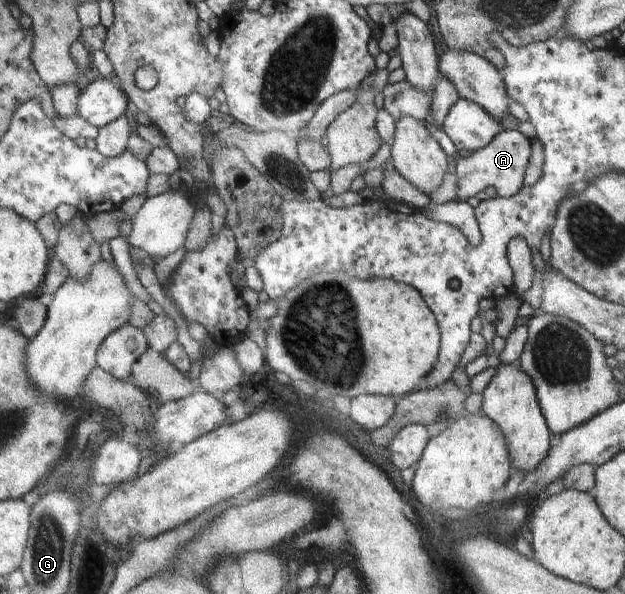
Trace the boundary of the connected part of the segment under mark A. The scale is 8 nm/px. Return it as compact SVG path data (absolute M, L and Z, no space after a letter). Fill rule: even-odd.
M502 130L492 141L471 156L456 157L456 175L458 177L458 200L466 202L469 197L484 192L486 187L494 187L497 195L512 197L523 187L524 173L530 163L532 141L518 130Z

